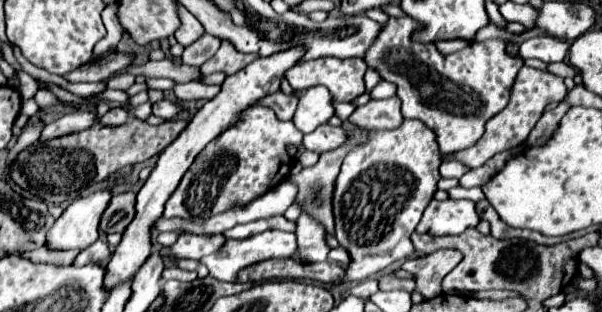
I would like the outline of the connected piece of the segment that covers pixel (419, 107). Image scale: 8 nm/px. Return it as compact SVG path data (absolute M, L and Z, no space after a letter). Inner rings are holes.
M410 16L390 18L380 32L380 40L366 52L370 68L376 68L384 80L398 86L404 118L416 118L428 124L438 136L440 152L456 152L472 146L482 134L484 124L506 108L510 88L524 60L506 52L510 40L472 42L454 54L440 54L434 44L412 42L410 34L418 28Z

